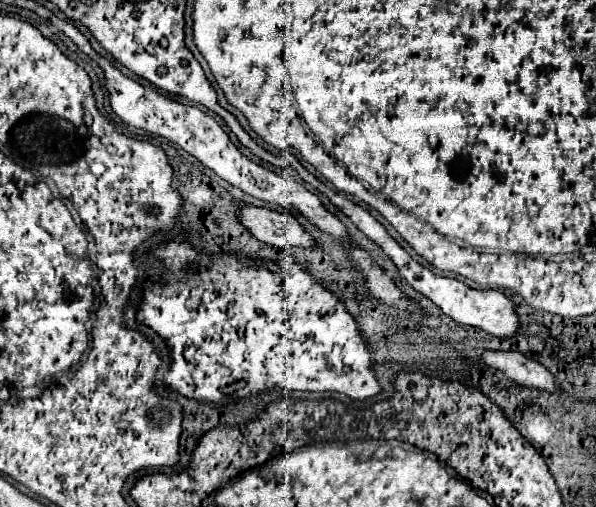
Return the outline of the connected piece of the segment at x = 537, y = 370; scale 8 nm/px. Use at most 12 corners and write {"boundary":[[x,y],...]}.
{"boundary":[[484,352],[482,362],[526,388],[560,392],[554,376],[520,352]]}

